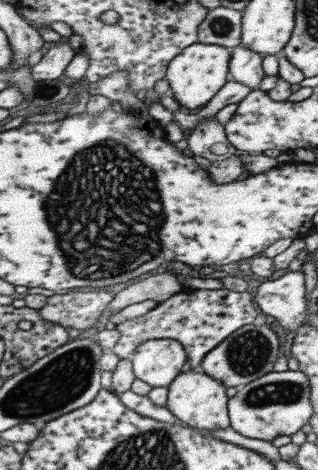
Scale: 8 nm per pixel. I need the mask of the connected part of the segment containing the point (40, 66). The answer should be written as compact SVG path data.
M62 41L56 43L56 46L50 48L36 66L30 68L31 78L40 81L62 77L74 55L76 51L70 45Z

